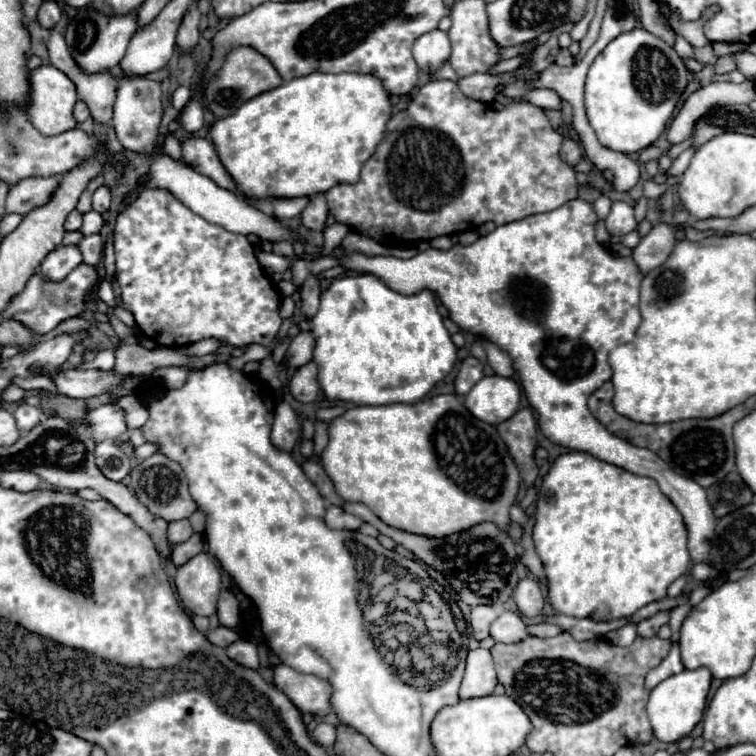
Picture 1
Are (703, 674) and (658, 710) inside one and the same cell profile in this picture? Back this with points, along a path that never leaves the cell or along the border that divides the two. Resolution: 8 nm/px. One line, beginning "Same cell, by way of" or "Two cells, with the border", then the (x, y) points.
Same cell, by way of (694, 697), (658, 708)

